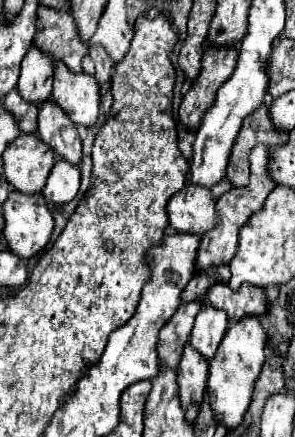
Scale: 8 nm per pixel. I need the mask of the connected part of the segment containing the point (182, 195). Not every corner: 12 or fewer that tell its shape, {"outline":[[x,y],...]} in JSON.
{"outline":[[185,184],[167,202],[169,226],[205,234],[217,226],[209,188]]}

